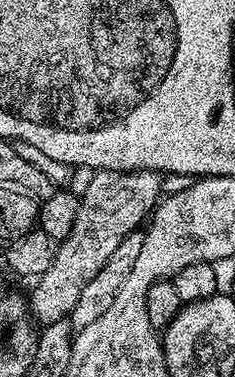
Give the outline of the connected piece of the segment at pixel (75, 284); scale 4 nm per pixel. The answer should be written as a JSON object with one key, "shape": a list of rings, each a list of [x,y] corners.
{"shape":[[[100,169],[91,177],[94,178],[87,183],[86,190],[81,190],[80,211],[68,239],[59,241],[52,267],[33,282],[34,290],[28,293],[31,318],[42,325],[69,318],[80,303],[84,287],[100,275],[104,263],[108,263],[109,257],[120,243],[124,243],[126,236],[149,218],[164,193],[163,178],[152,169],[131,173]]]}

